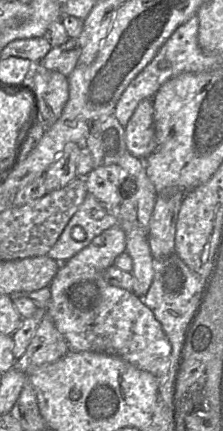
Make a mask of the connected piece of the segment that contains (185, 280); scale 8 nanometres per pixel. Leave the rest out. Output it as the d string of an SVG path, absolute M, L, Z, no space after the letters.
M176 253L153 259L153 270L152 283L142 300L161 324L162 330L171 345L171 359L167 379L172 382L176 365L179 364L186 330L199 307L207 279L192 271Z

